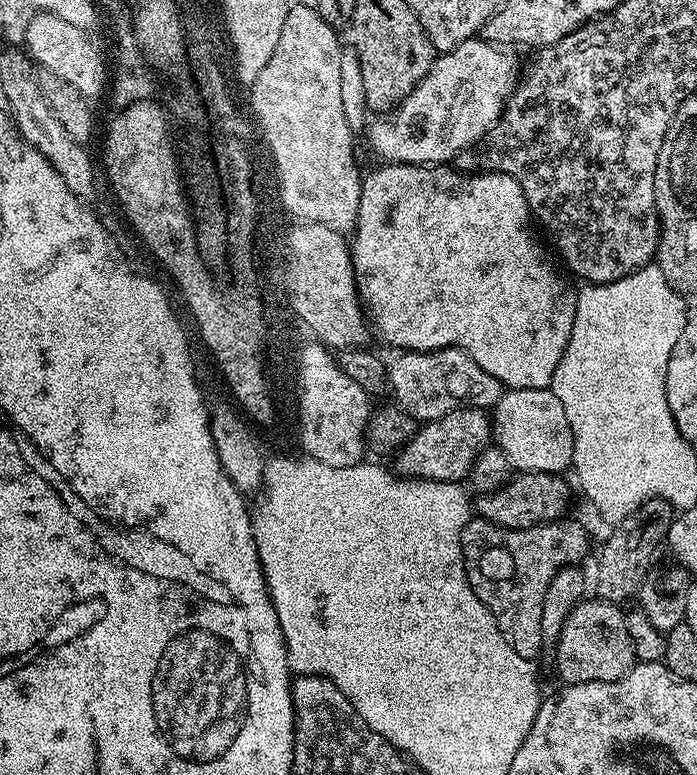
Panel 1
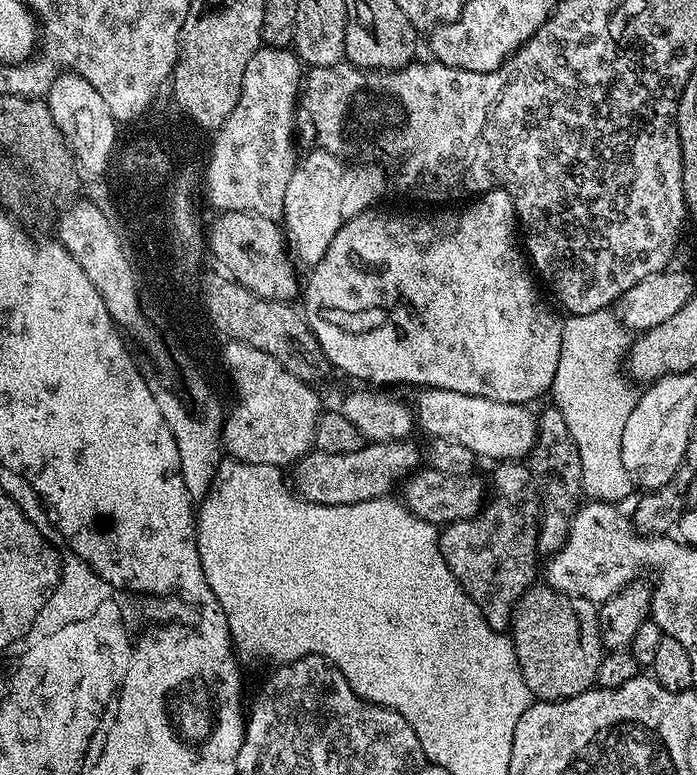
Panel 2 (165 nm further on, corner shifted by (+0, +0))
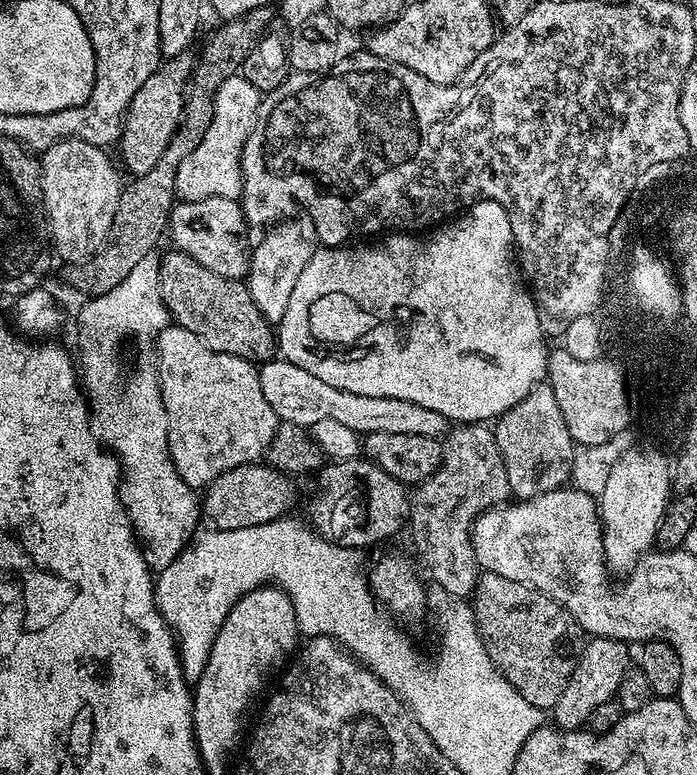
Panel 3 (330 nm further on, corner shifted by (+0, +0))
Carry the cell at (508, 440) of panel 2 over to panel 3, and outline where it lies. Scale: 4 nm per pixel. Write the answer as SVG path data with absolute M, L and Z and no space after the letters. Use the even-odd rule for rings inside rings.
M269 358L259 365L260 385L266 402L286 424L310 426L322 422L322 418L334 418L350 426L357 434L422 434L443 437L449 431L450 422L438 410L428 410L414 402L402 402L402 398L370 398L366 394L350 394L350 390L338 390L322 378L314 378L310 370L294 366L283 358Z

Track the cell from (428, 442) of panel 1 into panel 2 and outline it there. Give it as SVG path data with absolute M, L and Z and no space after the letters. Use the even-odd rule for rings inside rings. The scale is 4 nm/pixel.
M415 439L395 440L394 442L382 442L381 444L365 443L358 450L350 454L326 454L315 450L296 461L290 472L290 480L295 491L304 499L315 504L326 506L346 506L354 502L370 502L387 497L392 487L399 485L417 471L422 464L422 448L415 444Z

